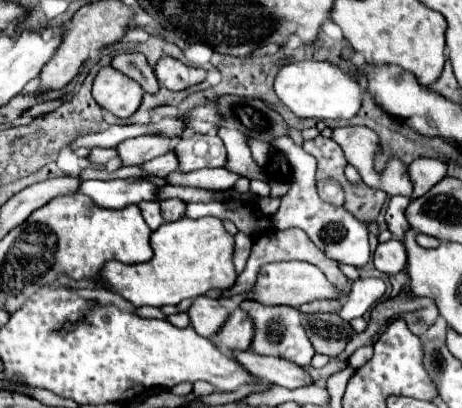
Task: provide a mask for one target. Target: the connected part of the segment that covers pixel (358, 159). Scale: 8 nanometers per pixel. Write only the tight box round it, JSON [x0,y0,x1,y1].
[332,126,378,176]

